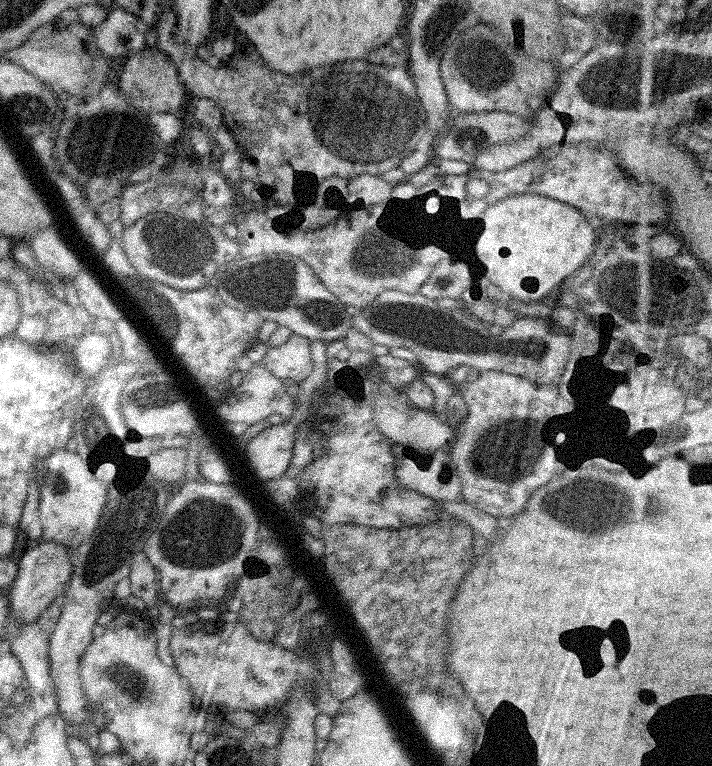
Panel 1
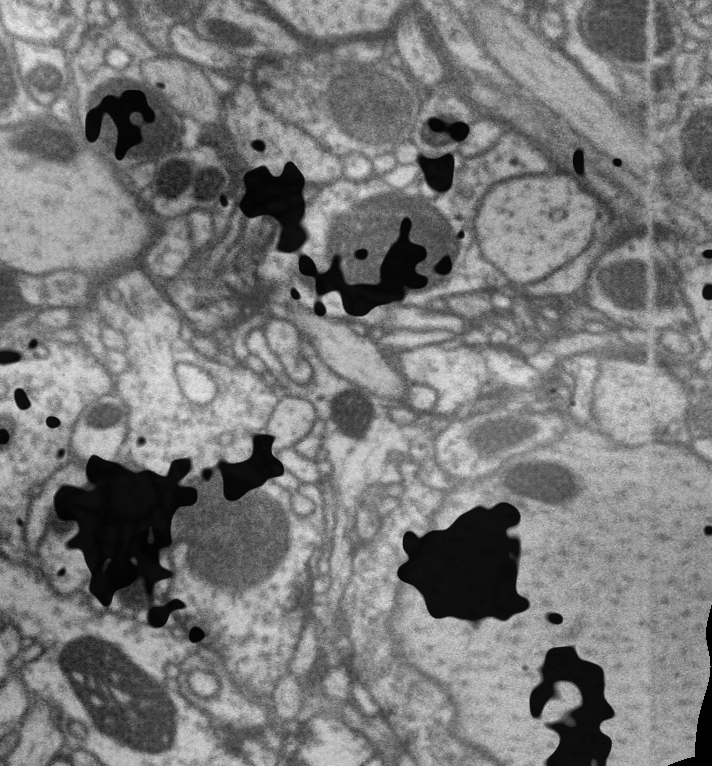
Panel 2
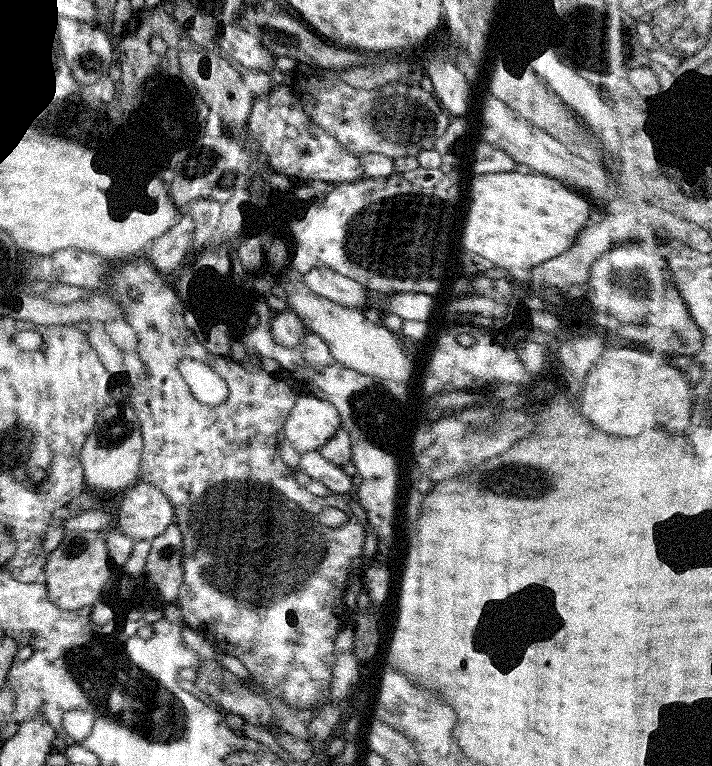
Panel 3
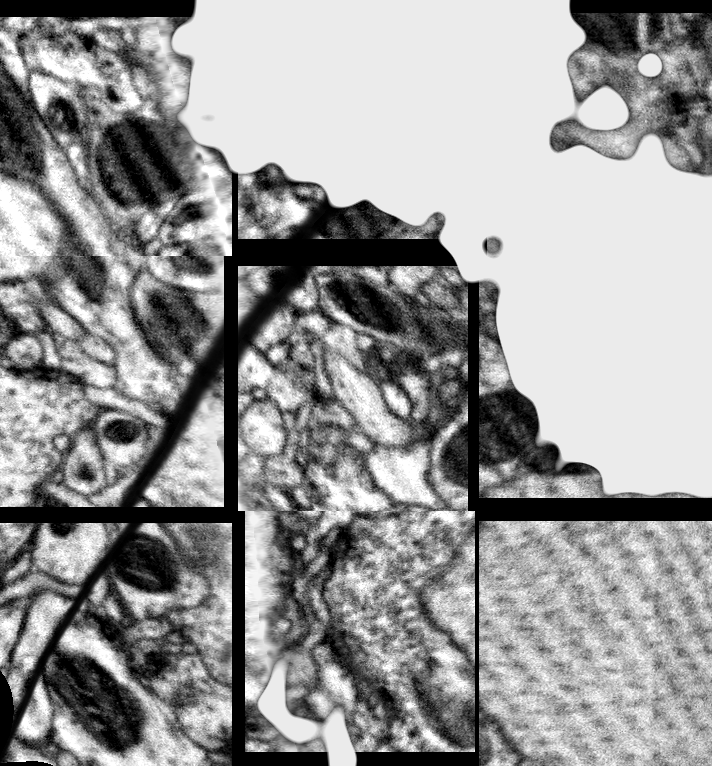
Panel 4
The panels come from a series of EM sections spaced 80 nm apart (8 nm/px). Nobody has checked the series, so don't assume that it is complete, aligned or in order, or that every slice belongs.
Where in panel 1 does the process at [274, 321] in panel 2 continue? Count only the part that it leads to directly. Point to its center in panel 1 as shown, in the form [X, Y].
[289, 361]

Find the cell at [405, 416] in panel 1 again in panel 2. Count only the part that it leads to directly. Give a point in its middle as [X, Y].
[357, 358]

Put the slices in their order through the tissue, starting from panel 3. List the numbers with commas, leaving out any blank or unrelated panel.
3, 2, 4, 1

